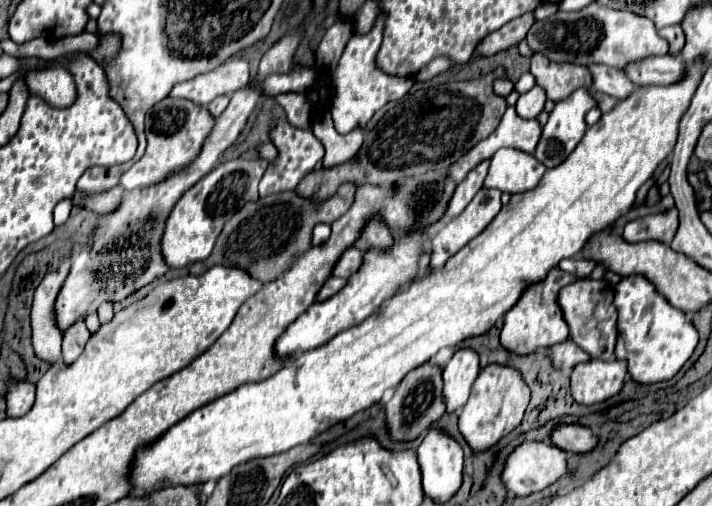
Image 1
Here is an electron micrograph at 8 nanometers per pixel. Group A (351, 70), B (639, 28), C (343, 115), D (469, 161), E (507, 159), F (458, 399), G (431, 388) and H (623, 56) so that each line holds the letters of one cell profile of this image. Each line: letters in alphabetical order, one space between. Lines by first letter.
A C
B H
D
E
F
G

